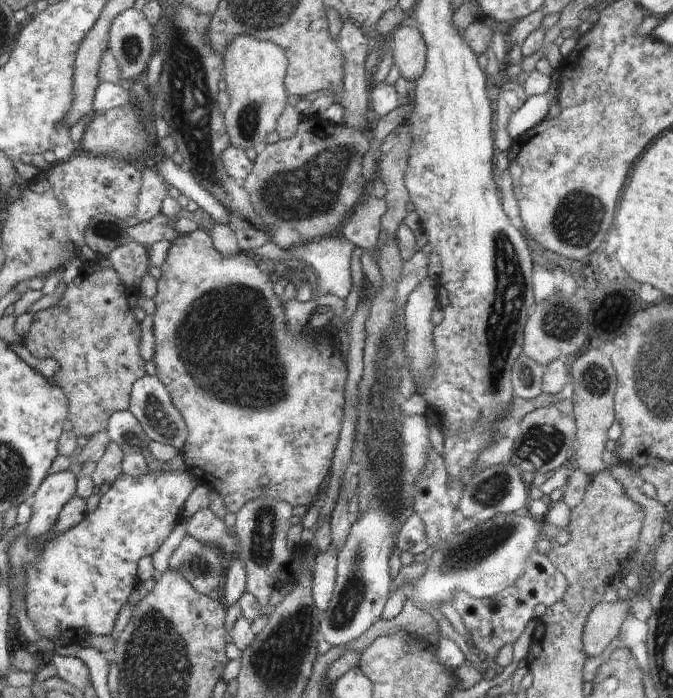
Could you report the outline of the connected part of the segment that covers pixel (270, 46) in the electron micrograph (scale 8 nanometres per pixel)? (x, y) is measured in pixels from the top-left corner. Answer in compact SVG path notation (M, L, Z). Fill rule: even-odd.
M238 35L227 46L223 54L223 74L226 81L226 92L230 95L230 106L223 112L226 134L233 147L245 151L247 148L261 148L266 143L267 136L277 130L278 117L288 104L289 93L284 86L288 59L284 51L274 43L259 41L253 36Z

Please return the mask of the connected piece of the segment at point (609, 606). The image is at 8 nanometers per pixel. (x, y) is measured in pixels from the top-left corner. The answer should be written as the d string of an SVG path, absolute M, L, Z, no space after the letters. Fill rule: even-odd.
M630 598L615 603L602 601L591 610L581 638L586 657L602 656L608 644L618 636L622 622L630 613L631 603Z

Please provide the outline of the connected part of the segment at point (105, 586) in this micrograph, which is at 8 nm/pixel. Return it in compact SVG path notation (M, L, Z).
M168 464L161 472L151 474L149 470L138 478L122 472L101 497L98 508L61 535L53 532L53 526L64 505L76 494L78 476L67 470L49 475L42 481L29 502L32 516L27 523L26 534L33 539L44 540L44 544L41 544L35 562L26 567L27 589L24 596L28 618L41 636L55 636L56 640L66 634L73 637L111 634L120 608L128 602L132 590L141 585L138 576L140 558L152 556L164 544L174 526L181 521L184 503L196 486L187 471L172 472L167 468Z

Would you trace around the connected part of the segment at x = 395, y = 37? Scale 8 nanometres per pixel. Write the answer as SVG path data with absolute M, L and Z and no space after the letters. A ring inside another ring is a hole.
M405 23L392 32L393 63L406 80L417 81L425 71L427 46L420 31L411 23Z

